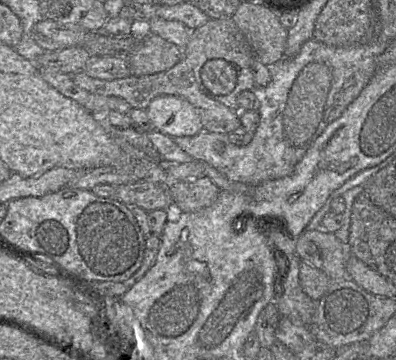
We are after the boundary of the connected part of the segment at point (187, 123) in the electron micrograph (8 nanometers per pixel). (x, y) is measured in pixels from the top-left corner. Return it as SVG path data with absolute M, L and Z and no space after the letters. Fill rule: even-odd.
M159 96L150 102L146 112L154 129L171 138L194 136L203 130L197 109L179 96Z

